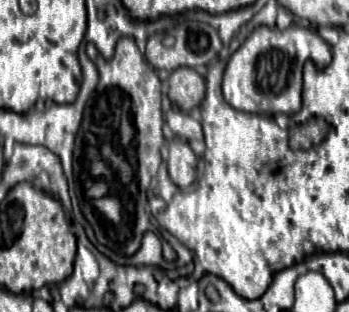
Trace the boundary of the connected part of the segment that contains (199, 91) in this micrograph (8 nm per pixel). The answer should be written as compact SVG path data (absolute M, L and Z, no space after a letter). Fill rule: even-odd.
M177 68L169 76L169 100L183 112L199 106L205 94L205 80L193 68Z

